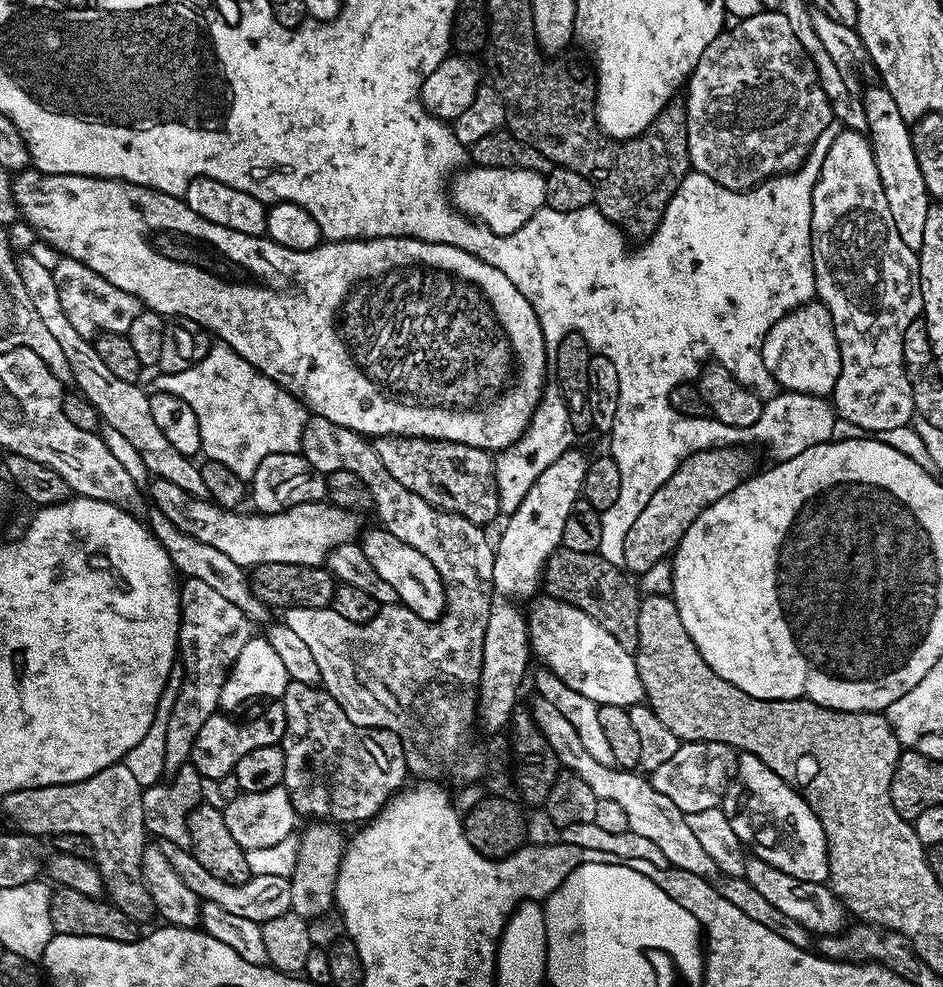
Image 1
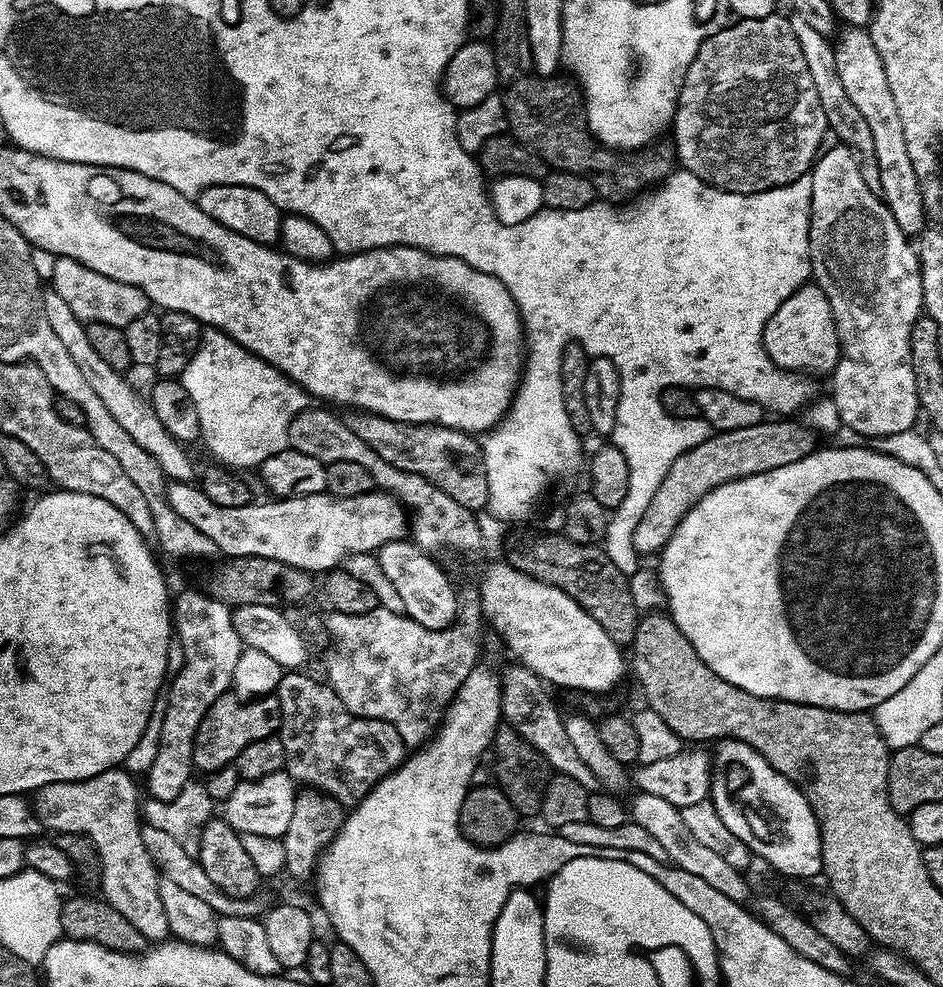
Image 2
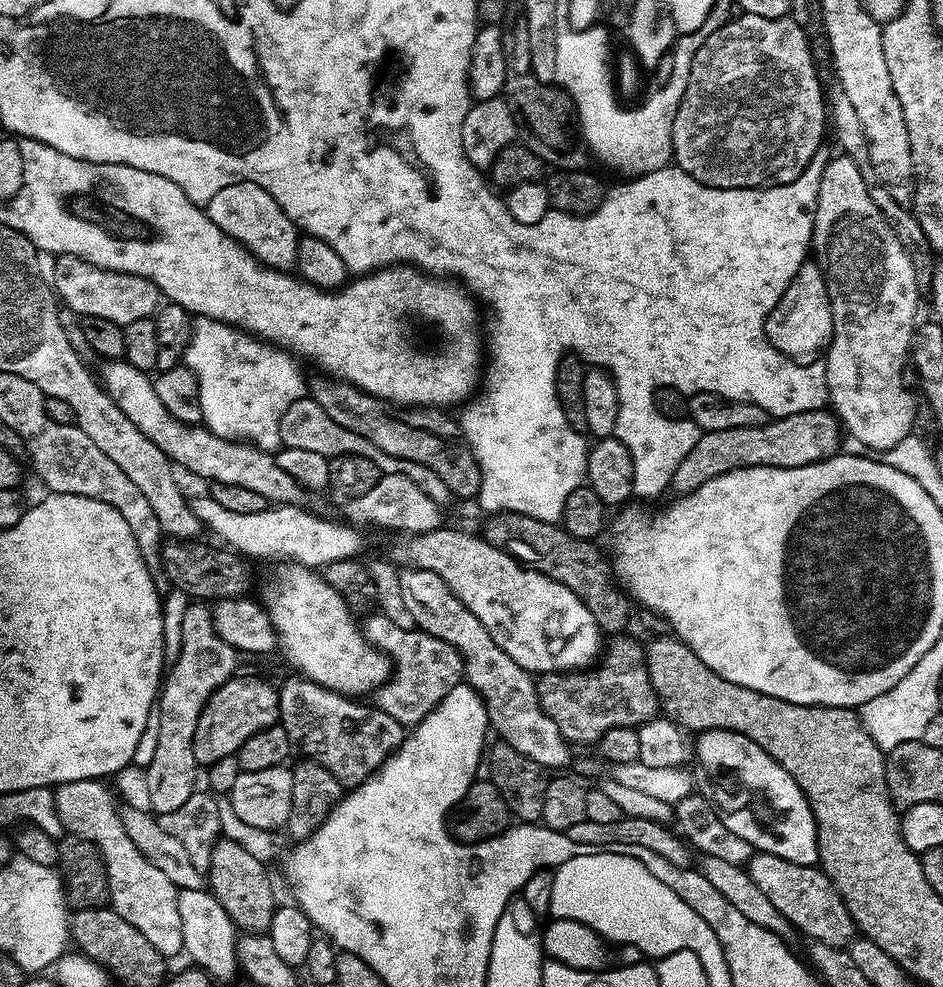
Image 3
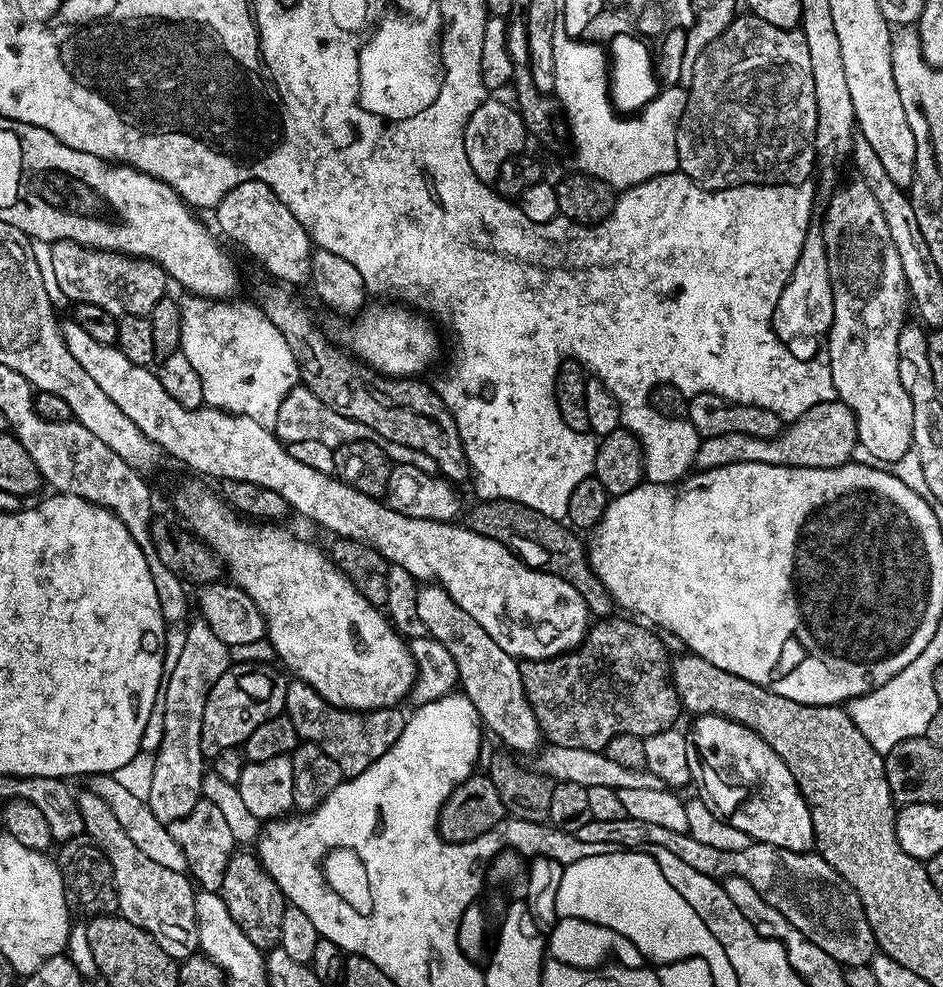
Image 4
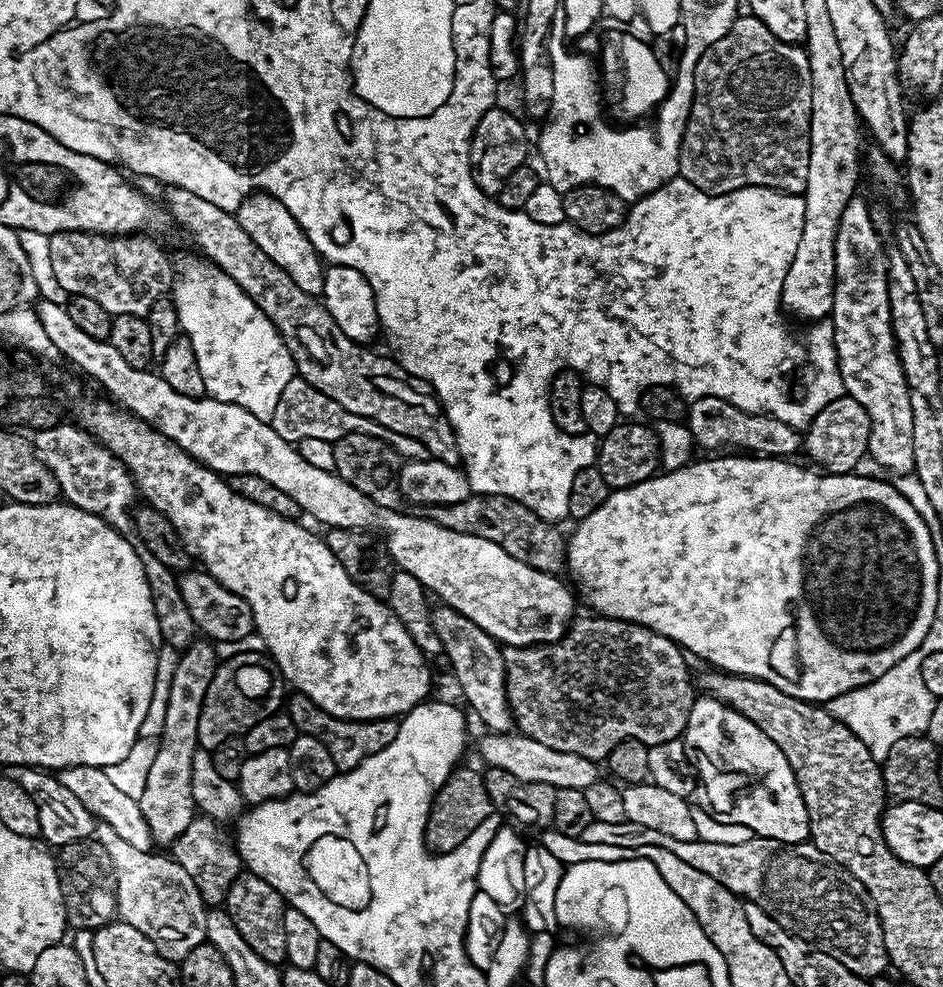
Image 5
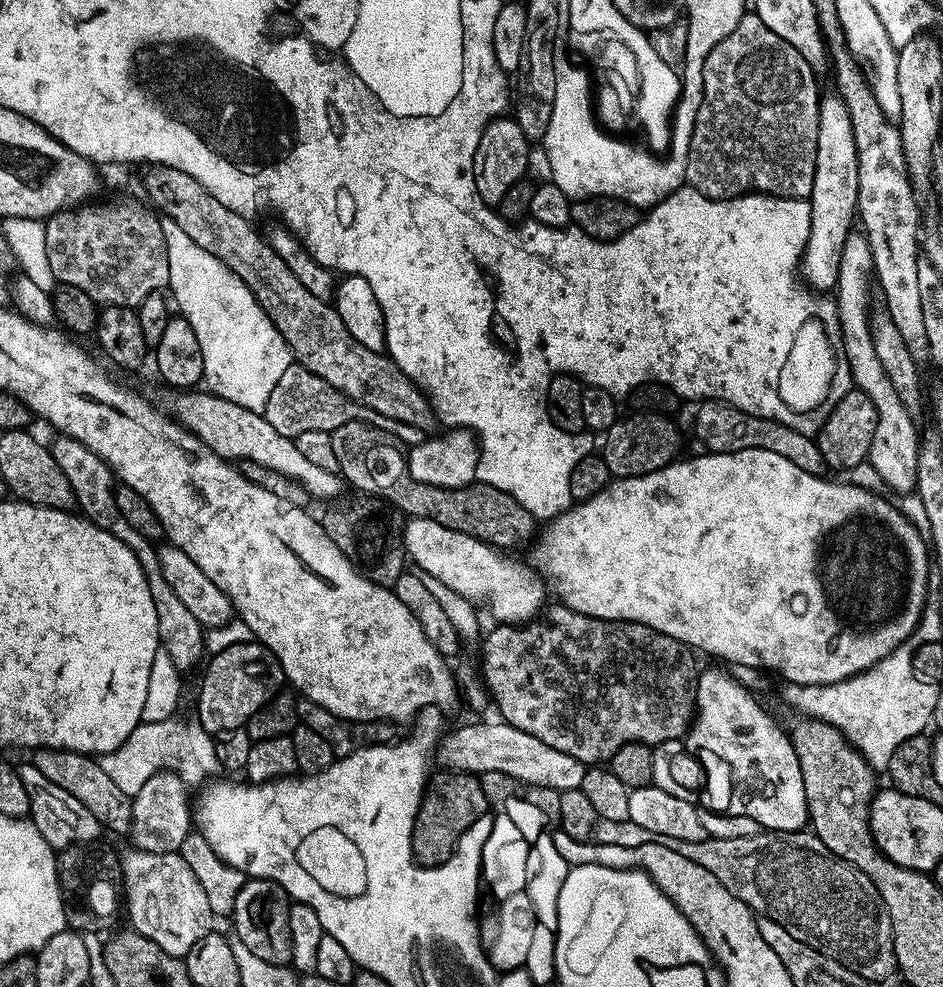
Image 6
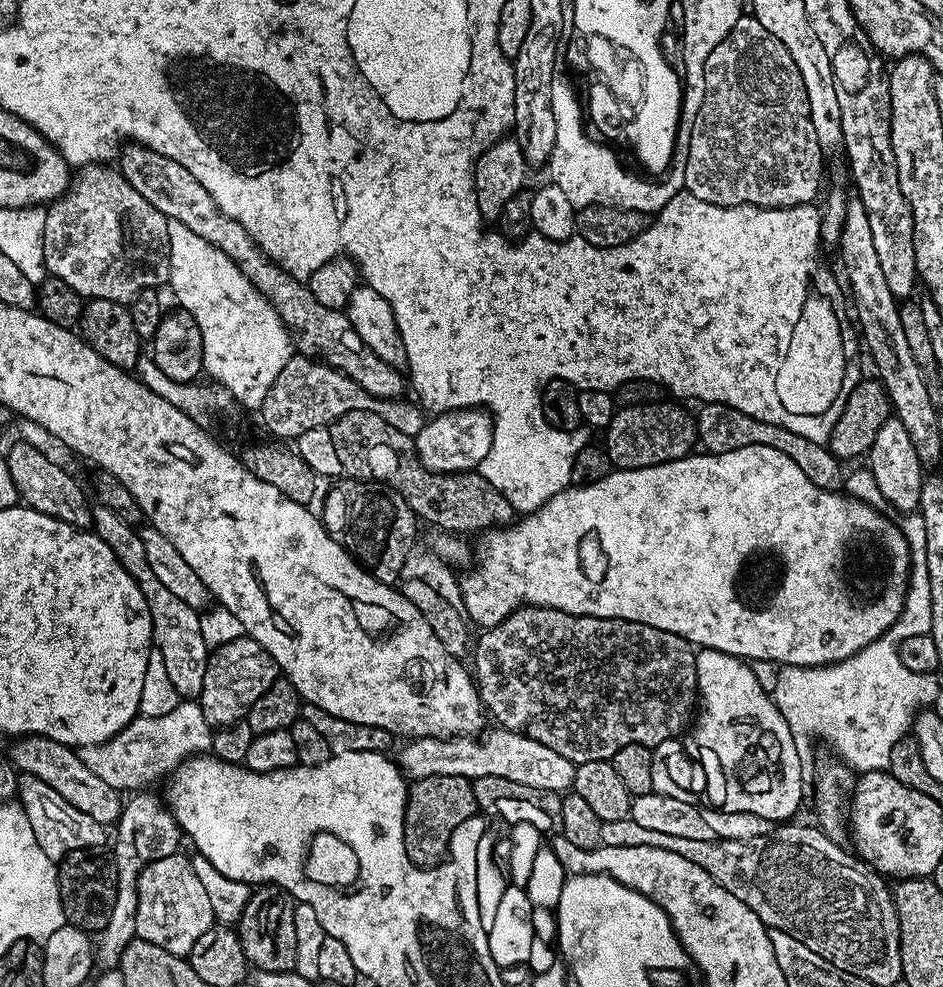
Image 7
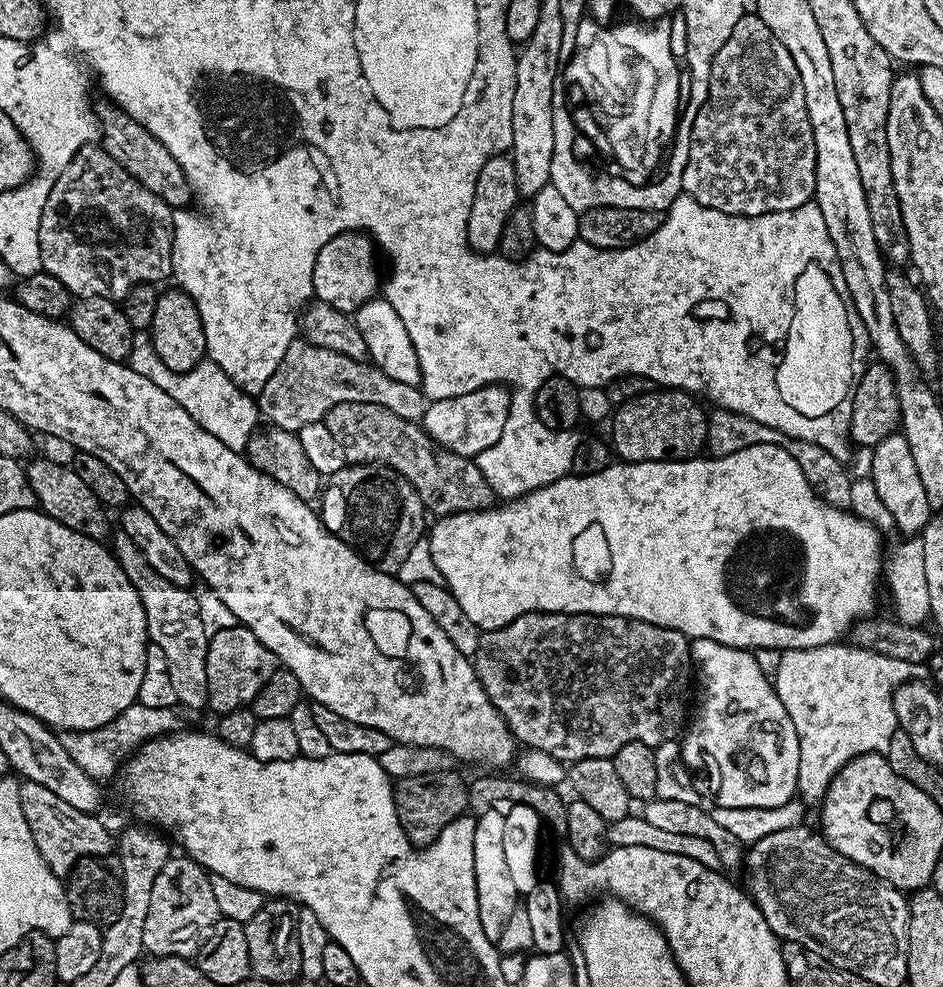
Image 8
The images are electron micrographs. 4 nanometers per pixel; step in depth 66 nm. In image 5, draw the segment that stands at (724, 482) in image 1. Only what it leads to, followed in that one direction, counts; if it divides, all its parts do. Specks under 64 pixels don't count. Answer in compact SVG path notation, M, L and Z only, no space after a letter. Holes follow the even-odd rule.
M847 394L832 400L811 420L802 436L803 451L808 451L811 463L817 469L833 476L847 476L855 473L860 459L868 456L870 442L870 414L857 402L853 396Z

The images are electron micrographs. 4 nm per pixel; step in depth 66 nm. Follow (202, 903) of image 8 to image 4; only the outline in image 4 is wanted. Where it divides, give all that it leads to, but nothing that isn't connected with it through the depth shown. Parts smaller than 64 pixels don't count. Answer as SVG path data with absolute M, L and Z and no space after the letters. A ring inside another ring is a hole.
M84 790L84 793L79 793L78 803L87 839L108 856L116 883L119 915L152 935L154 942L158 942L158 946L162 946L162 950L166 950L172 960L179 962L193 955L198 948L193 881L185 873L166 870L166 866L158 866L158 862L146 858L146 854L142 854L142 850L130 842L118 818L114 818L114 810L110 810L110 806L106 806L98 794Z

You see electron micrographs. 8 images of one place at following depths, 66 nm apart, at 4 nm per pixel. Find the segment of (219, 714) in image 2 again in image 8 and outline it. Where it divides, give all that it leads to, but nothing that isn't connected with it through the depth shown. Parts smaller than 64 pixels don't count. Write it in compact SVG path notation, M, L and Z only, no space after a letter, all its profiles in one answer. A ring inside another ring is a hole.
M237 626L230 630L220 630L218 634L211 636L208 642L208 653L206 654L207 707L213 708L216 714L223 714L251 705L252 700L258 694L258 690L262 690L262 686L266 686L270 674L274 674L277 667L276 655L266 646L262 646L262 642L258 642L256 635L248 628Z

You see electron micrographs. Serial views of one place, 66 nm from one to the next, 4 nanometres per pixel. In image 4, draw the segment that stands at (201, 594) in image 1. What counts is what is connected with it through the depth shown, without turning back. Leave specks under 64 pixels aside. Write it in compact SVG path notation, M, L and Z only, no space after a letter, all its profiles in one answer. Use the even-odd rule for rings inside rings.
M193 620L192 625L184 628L186 643L182 646L182 654L174 670L166 673L162 685L162 742L154 754L147 802L150 810L154 810L154 818L165 822L186 818L186 814L190 814L190 810L194 810L202 798L206 779L206 757L202 750L202 710L206 710L206 698L214 682L226 674L230 663L230 649L222 642L222 638L210 630L205 620Z

